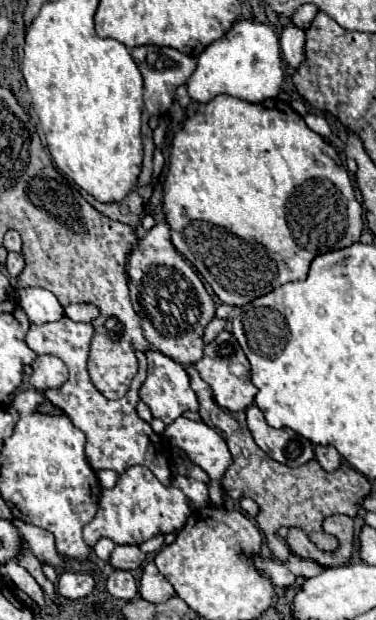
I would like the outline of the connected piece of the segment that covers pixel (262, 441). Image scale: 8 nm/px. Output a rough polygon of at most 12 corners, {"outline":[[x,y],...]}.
{"outline":[[256,405],[246,419],[256,445],[278,463],[314,459],[306,437],[270,427]]}

